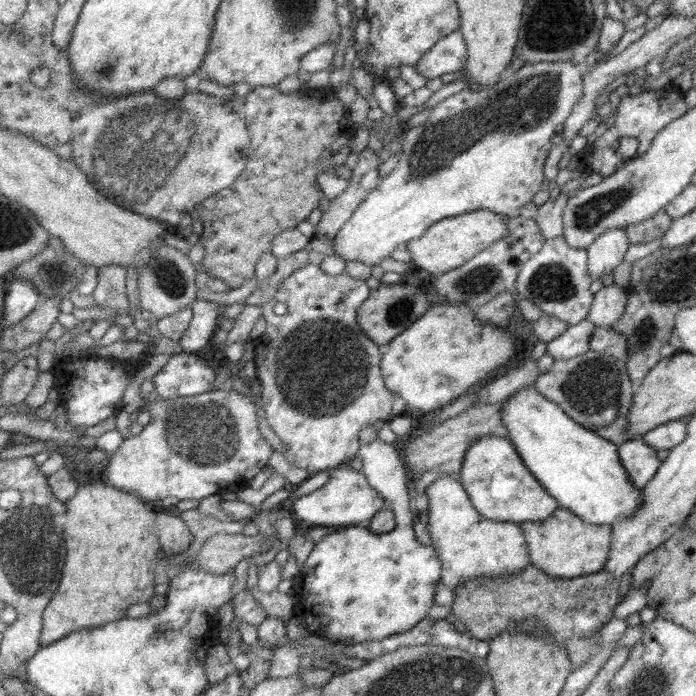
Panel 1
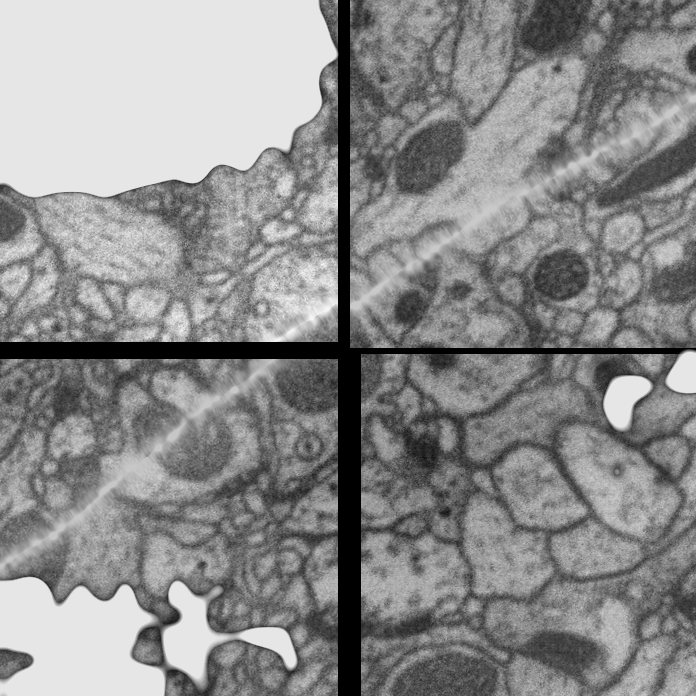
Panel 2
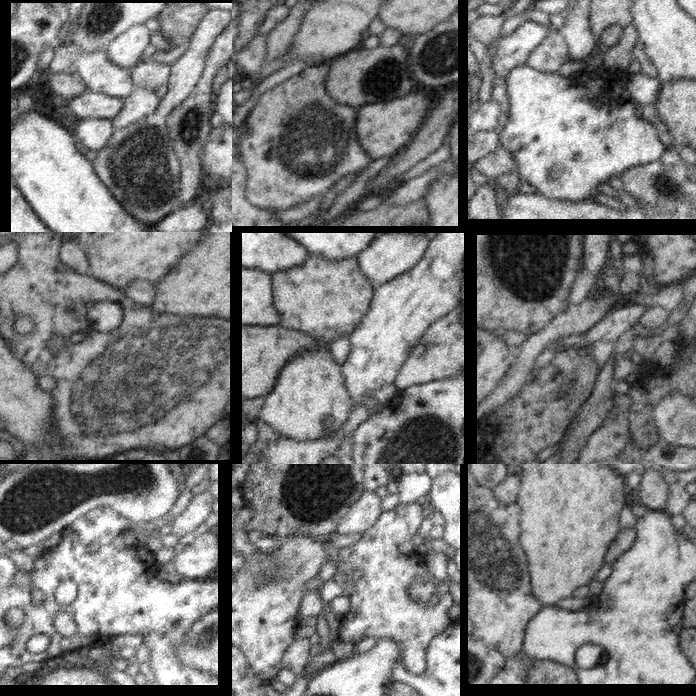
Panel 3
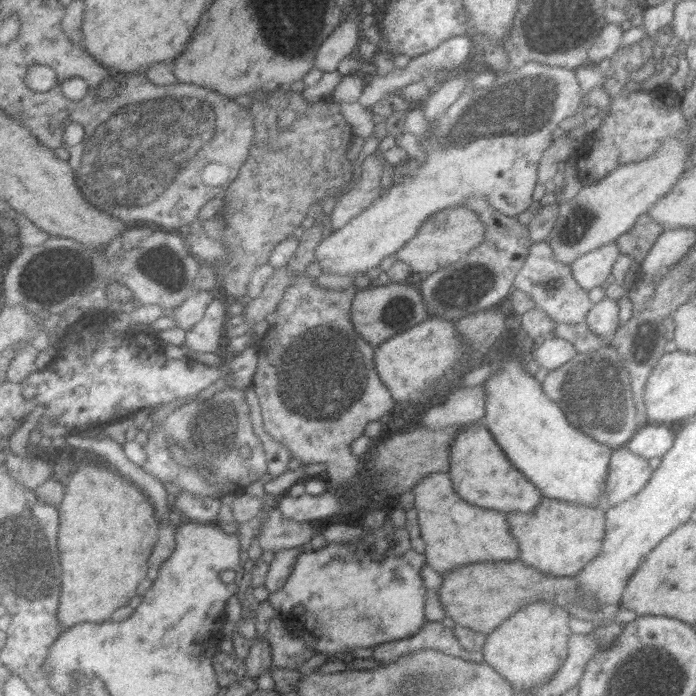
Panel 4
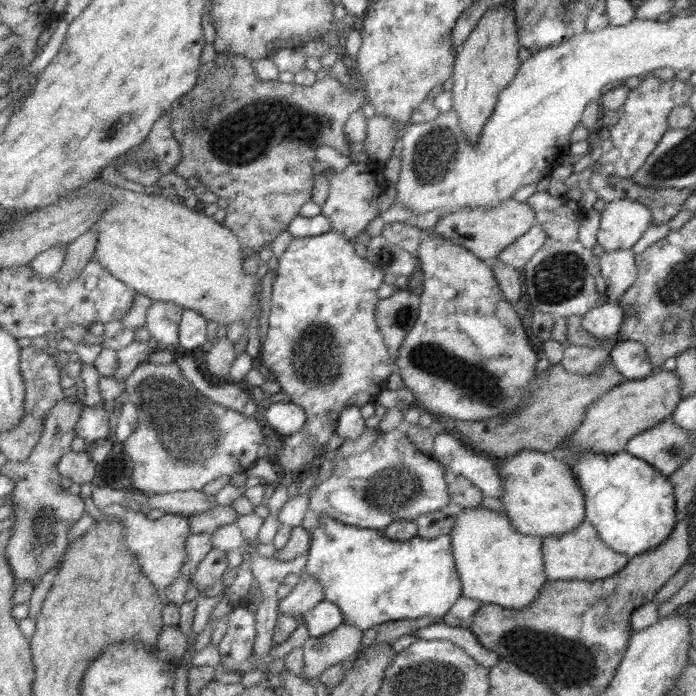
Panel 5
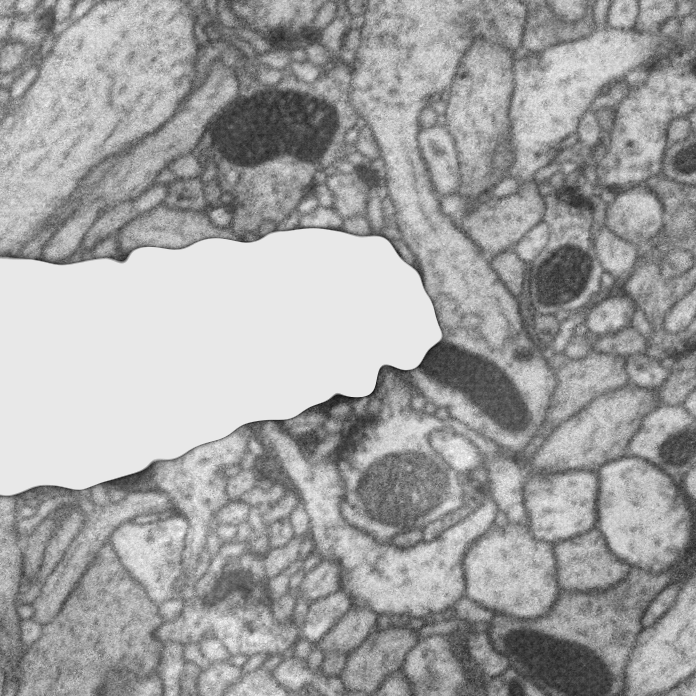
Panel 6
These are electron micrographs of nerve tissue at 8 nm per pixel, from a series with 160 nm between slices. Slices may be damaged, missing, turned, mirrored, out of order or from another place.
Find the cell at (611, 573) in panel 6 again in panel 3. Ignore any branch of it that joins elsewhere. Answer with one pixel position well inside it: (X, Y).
(325, 298)

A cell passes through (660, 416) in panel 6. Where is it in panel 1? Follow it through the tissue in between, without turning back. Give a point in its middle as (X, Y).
(639, 462)

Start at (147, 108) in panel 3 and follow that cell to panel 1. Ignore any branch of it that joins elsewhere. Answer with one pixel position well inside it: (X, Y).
(607, 306)

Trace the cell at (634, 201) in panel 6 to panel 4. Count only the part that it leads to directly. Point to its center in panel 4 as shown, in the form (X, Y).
(591, 270)

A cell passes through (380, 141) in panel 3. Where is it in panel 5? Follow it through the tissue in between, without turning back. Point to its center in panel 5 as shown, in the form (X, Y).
(467, 357)

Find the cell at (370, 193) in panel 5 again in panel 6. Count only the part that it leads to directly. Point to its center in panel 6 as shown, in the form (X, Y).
(350, 190)

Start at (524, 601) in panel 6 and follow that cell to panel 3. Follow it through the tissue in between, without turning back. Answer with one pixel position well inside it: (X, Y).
(680, 48)

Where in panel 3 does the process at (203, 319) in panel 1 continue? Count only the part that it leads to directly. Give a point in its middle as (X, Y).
(197, 561)

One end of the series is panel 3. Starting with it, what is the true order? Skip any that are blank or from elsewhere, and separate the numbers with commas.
3, 4, 1, 2, 5, 6

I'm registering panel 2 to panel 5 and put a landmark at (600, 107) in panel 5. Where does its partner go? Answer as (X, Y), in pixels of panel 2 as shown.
(595, 111)

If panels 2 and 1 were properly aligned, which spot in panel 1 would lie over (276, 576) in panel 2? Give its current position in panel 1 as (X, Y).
(280, 570)

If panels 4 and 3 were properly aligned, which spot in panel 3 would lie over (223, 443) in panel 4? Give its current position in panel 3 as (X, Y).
(209, 663)

